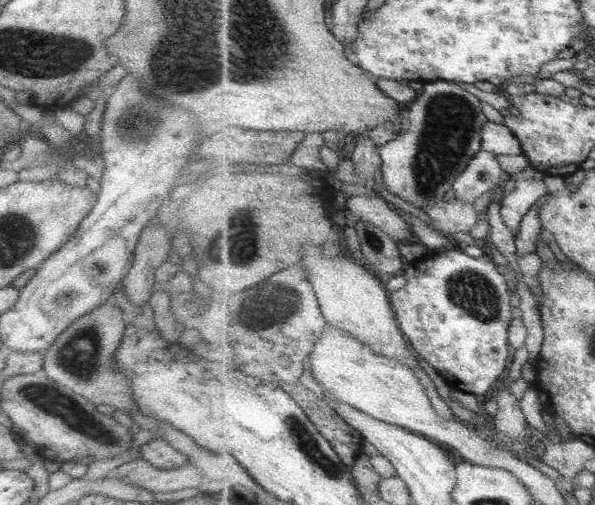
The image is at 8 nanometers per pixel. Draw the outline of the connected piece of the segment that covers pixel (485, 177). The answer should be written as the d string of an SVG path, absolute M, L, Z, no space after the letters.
M485 149L481 150L456 182L456 198L469 203L479 200L483 194L502 184L504 172L497 155Z

